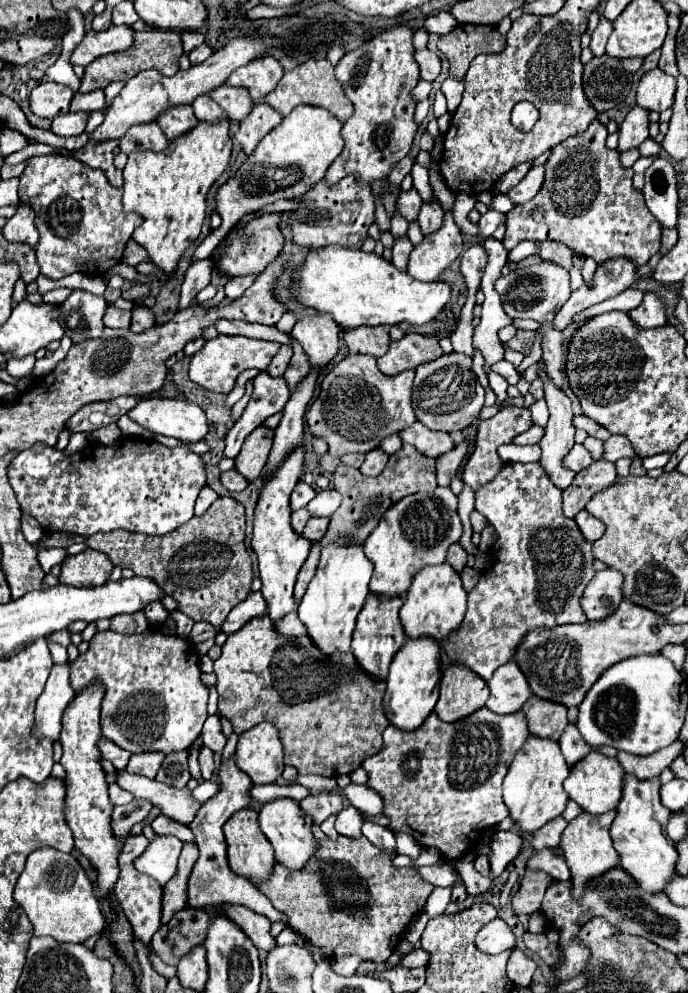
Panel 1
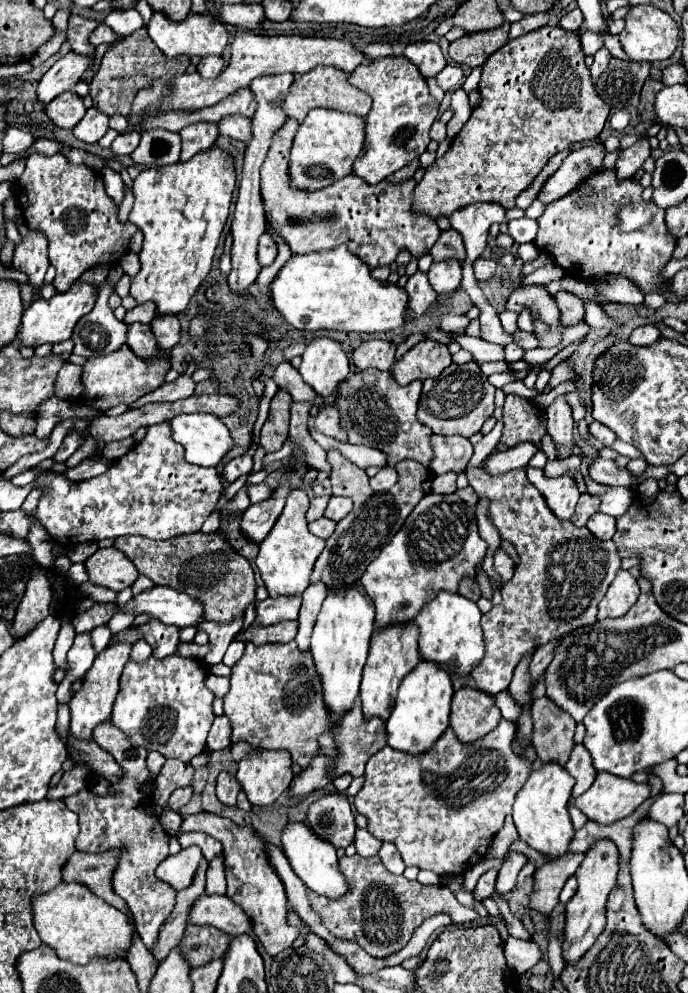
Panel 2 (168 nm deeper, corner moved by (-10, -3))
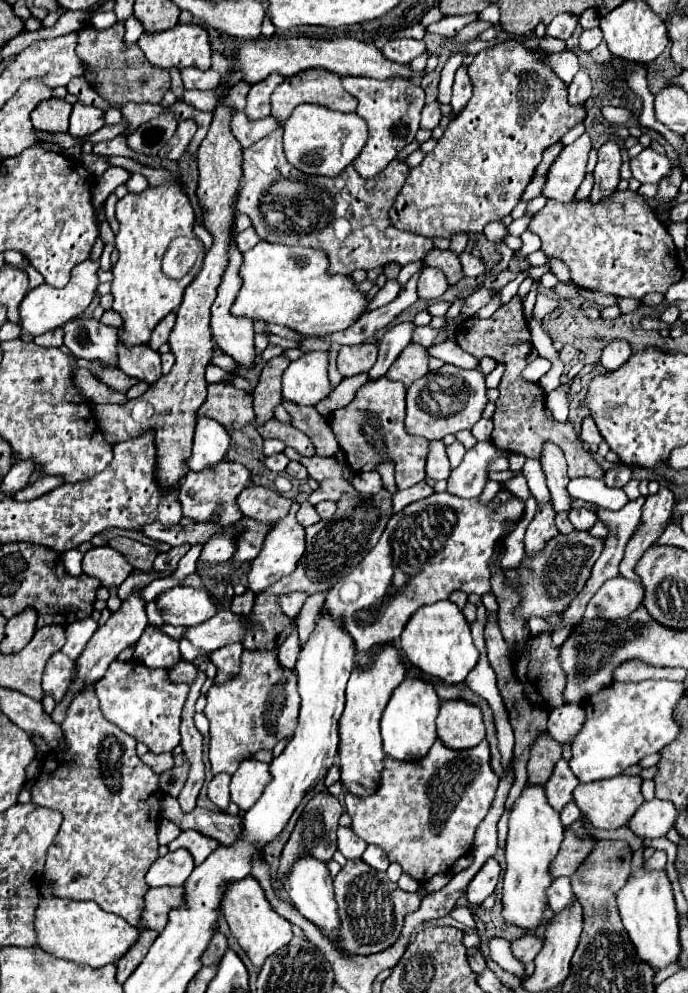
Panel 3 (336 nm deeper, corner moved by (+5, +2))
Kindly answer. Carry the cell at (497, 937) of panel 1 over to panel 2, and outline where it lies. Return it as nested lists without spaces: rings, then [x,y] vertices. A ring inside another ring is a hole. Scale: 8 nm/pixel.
[[[510,936],[504,942],[504,956],[506,956],[508,968],[514,970],[516,974],[522,974],[542,958],[542,952],[538,944],[532,940],[518,940]]]

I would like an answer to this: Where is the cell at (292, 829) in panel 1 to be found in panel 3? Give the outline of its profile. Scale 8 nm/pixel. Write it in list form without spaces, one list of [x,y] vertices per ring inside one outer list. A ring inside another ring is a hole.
[[[301,857],[299,861],[293,863],[293,869],[287,877],[285,889],[289,893],[291,903],[297,907],[297,911],[311,921],[313,925],[317,925],[325,937],[333,939],[335,945],[339,945],[339,937],[333,937],[333,931],[339,927],[339,913],[337,913],[337,903],[333,897],[333,879],[329,877],[329,869],[325,863],[313,859],[313,857]]]

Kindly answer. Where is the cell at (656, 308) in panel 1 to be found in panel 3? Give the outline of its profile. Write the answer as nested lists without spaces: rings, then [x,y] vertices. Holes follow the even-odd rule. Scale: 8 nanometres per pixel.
[[[611,341],[605,349],[603,349],[603,355],[601,355],[601,365],[603,365],[603,371],[609,373],[609,371],[615,371],[615,367],[621,367],[627,359],[631,357],[631,347],[627,341]]]

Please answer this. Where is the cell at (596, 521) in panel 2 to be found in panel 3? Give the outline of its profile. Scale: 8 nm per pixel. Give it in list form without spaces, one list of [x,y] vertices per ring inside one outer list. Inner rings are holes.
[[[579,507],[579,509],[571,509],[569,511],[569,521],[573,523],[575,529],[589,531],[593,527],[593,523],[597,521],[597,515],[587,507]]]

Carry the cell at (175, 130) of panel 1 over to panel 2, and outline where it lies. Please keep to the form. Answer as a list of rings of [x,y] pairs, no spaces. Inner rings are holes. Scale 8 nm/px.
[[[200,122],[200,124],[190,124],[188,128],[180,130],[182,136],[182,162],[192,158],[196,152],[208,150],[216,138],[218,138],[218,126],[216,124],[208,124],[208,122]]]

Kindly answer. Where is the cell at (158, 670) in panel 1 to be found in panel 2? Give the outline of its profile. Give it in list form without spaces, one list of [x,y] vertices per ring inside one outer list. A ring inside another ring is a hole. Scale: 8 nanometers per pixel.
[[[150,656],[146,662],[134,662],[128,660],[120,678],[120,694],[114,704],[114,726],[120,728],[132,744],[146,748],[148,752],[156,750],[164,758],[178,758],[182,762],[190,762],[194,756],[198,756],[206,748],[208,730],[214,722],[212,702],[214,694],[206,688],[206,668],[196,658],[182,658],[182,656],[166,656],[162,660]]]

